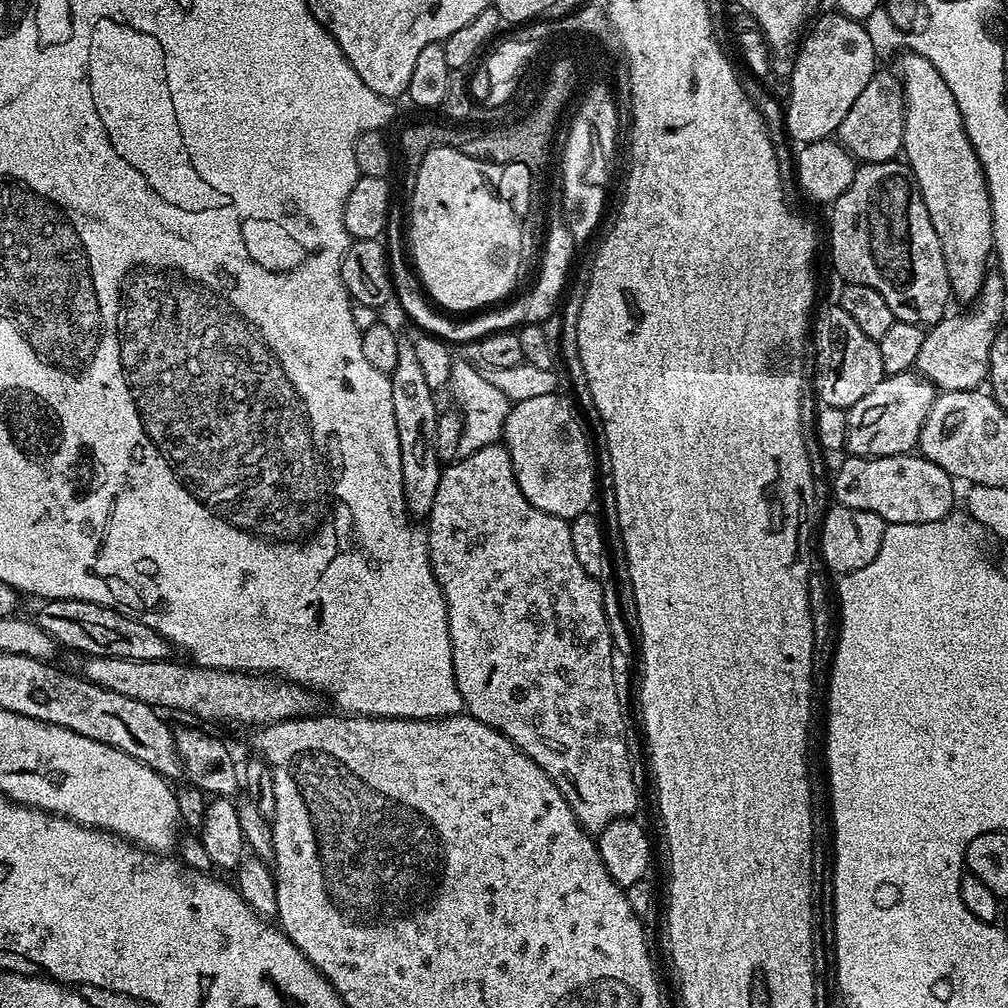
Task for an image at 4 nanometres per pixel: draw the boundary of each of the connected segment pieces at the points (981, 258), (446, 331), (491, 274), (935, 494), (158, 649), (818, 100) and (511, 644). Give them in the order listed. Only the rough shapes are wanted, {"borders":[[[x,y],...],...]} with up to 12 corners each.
{"borders":[[[904,50],[902,156],[971,302],[994,256],[988,182],[962,110]],[[549,219],[540,277],[525,296],[461,324],[408,288],[395,299],[425,333],[479,342],[492,332],[543,325],[565,295],[574,246]],[[425,154],[410,193],[431,303],[472,314],[520,276],[492,164]],[[849,455],[836,504],[885,525],[938,522],[954,477],[925,456]],[[45,600],[36,625],[84,656],[167,660],[150,626],[81,600]],[[861,21],[807,29],[784,125],[829,139],[878,70]],[[503,443],[426,517],[467,715],[633,815],[601,581]]]}

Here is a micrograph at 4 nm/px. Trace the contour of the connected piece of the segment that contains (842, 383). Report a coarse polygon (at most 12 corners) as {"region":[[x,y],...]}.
{"region":[[839,303],[816,332],[819,403],[850,409],[884,378],[879,343]]}

